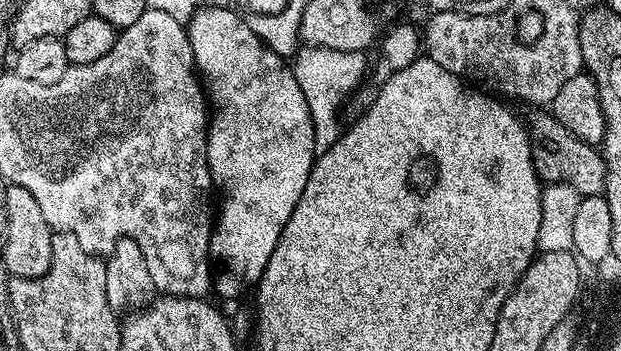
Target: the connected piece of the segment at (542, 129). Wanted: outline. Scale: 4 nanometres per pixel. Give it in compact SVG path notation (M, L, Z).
M537 107L527 117L529 140L533 142L533 166L542 182L554 185L567 183L567 187L575 187L582 197L596 197L605 192L605 159L598 146L583 143L563 123L554 119L552 112Z

